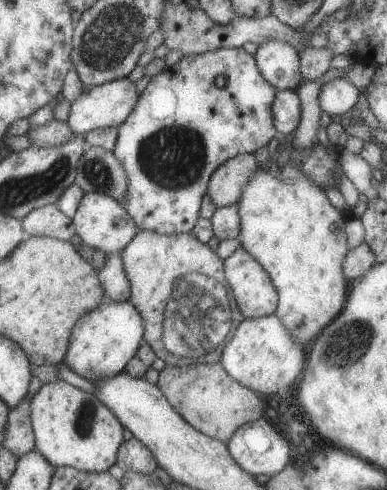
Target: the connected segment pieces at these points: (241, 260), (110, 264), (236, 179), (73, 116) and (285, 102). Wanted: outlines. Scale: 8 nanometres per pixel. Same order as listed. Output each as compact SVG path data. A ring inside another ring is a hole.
M241 247L223 261L225 276L245 318L275 315L278 294L266 270Z
M122 251L106 253L106 262L102 264L102 268L97 271L97 274L107 300L130 301L131 285L123 266Z
M254 153L234 156L214 170L207 187L207 194L217 207L237 204L250 184L250 178L258 172L258 160Z
M127 78L117 79L101 86L90 87L90 92L83 93L76 100L72 100L67 124L70 130L78 135L85 135L92 130L105 127L118 127L134 110L138 102L136 84Z
M294 89L277 90L272 104L272 114L278 135L294 133L302 117L300 98Z

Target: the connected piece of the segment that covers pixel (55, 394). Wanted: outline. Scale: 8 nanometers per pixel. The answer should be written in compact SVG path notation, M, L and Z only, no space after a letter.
M62 379L44 384L31 402L31 420L35 435L35 451L52 467L74 468L82 472L106 472L117 463L120 446L125 442L120 420L94 394L75 388Z

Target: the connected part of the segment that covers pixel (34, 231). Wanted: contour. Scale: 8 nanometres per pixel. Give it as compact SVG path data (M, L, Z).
M56 203L30 212L22 221L24 231L29 236L53 237L59 240L71 241L75 234L72 220L60 210Z

